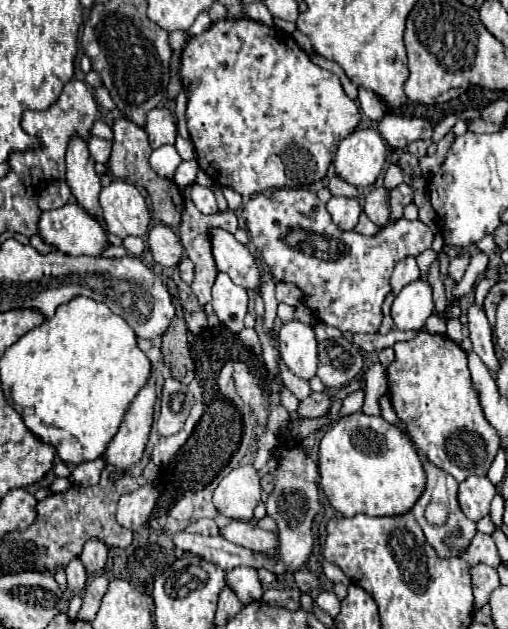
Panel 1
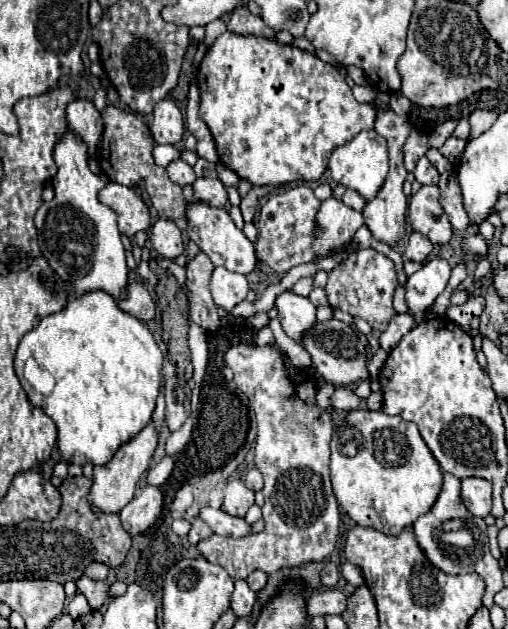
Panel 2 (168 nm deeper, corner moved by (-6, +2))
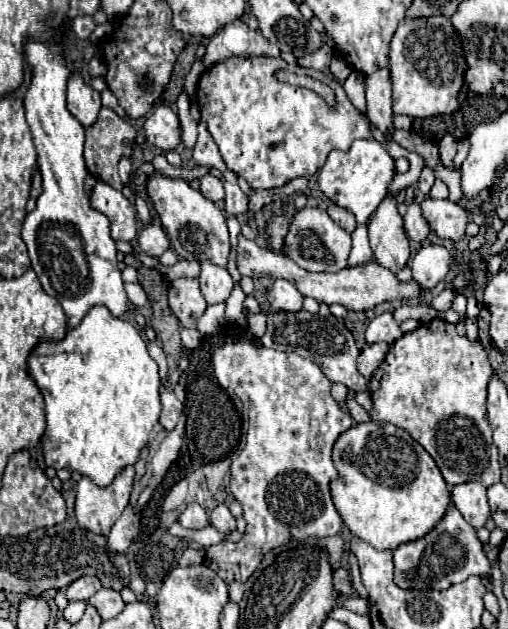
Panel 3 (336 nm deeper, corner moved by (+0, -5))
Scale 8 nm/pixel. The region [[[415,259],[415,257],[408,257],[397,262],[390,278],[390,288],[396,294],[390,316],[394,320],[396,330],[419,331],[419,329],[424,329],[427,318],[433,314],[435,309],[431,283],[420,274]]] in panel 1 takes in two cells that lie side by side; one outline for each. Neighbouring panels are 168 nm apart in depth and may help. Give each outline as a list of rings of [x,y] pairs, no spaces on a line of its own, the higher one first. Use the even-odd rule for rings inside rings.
[[[415,257],[404,258],[395,265],[390,278],[390,288],[395,294],[398,294],[403,289],[403,286],[409,284],[409,282],[414,282],[414,280],[422,277],[415,259]]]
[[[422,276],[403,286],[395,295],[390,316],[396,330],[419,331],[424,329],[425,322],[434,309],[431,283]]]

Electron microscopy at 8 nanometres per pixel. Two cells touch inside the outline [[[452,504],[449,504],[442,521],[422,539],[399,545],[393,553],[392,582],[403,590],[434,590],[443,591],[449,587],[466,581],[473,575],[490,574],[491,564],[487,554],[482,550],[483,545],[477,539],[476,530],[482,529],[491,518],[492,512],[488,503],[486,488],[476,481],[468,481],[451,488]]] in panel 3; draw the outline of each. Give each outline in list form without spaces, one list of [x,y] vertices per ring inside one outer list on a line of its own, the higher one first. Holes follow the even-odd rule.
[[[468,481],[451,488],[452,504],[457,507],[463,519],[479,530],[485,527],[492,512],[488,503],[486,488],[476,481]]]
[[[449,504],[442,521],[429,534],[422,539],[399,545],[394,550],[392,582],[403,590],[443,591],[473,575],[490,574],[491,564],[482,548],[476,529],[463,519],[455,505]]]

